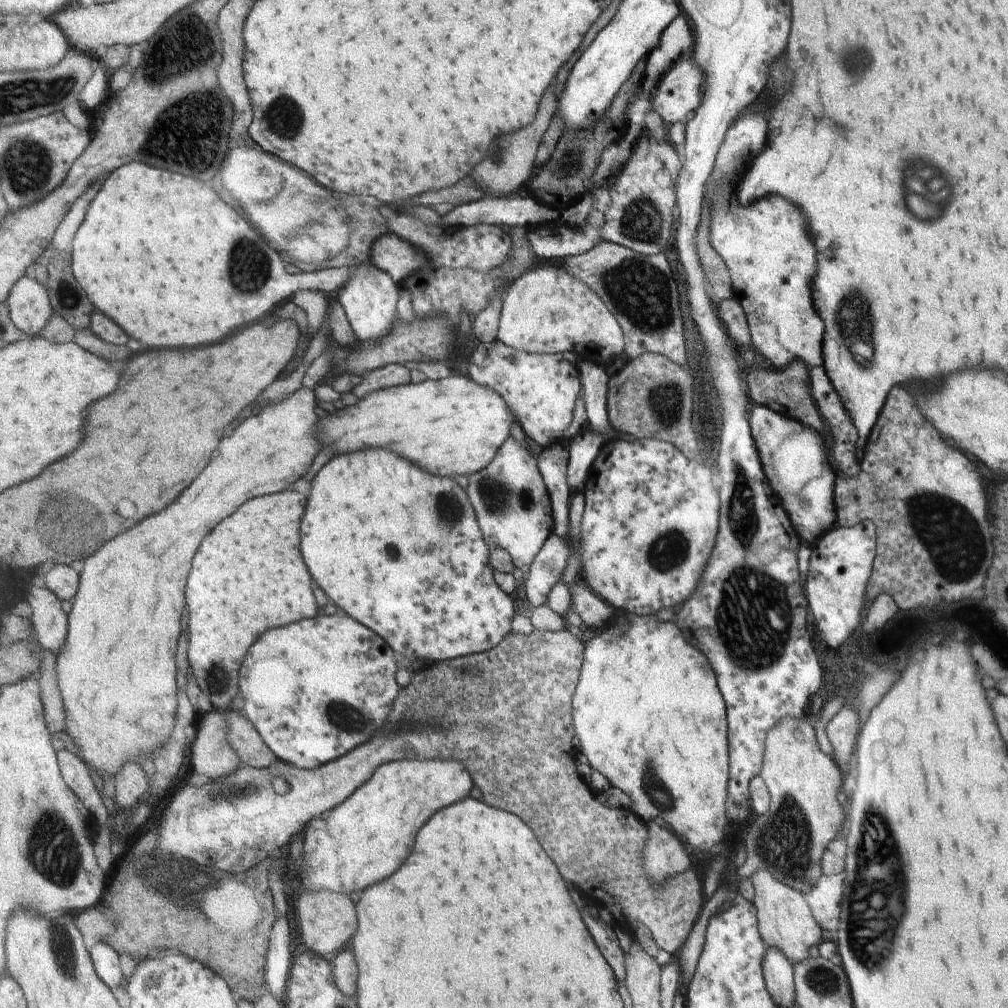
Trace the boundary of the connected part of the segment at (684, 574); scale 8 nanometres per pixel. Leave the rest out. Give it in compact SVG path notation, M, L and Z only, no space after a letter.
M615 438L603 445L587 484L584 492L587 510L580 534L580 578L623 612L649 616L661 608L672 609L684 604L704 572L718 529L718 492L711 484L709 470L689 460L671 442L652 438L627 442Z

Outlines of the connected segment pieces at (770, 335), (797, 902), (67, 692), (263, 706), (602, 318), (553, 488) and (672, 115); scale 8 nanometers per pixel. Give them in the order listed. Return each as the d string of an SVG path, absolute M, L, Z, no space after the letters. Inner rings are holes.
M759 107L758 109L750 108L746 114L739 116L729 125L724 134L724 142L717 151L704 192L703 203L707 204L709 210L708 238L713 250L728 270L732 296L741 305L750 334L750 343L757 358L769 360L775 369L783 369L794 361L805 364L807 368L821 367L821 343L825 334L825 324L817 316L810 297L811 278L817 254L806 233L806 220L796 206L777 195L768 195L746 207L739 206L736 199L734 188L741 178L735 180L735 176L744 176L752 160L765 148L765 137L768 136L766 111Z
M758 870L750 876L753 886L753 904L756 910L756 921L759 936L766 949L777 949L790 962L800 963L809 954L807 950L811 946L817 946L825 935L812 918L809 906L805 902L803 894L777 882L767 872Z
M301 387L295 394L288 397L282 403L269 405L265 407L257 416L245 420L233 436L223 438L221 446L219 446L219 454L215 456L213 462L203 470L203 474L197 478L197 482L193 482L189 486L189 490L185 490L185 494L177 500L177 504L169 506L169 510L163 510L161 514L147 518L143 524L135 526L133 530L129 530L129 534L121 534L121 538L115 538L113 542L109 542L109 546L101 548L95 556L87 557L85 562L79 566L80 587L78 593L74 596L71 613L69 619L69 634L63 648L60 650L60 655L57 657L57 672L58 683L62 692L62 697L65 705L66 730L76 750L79 758L83 760L89 767L94 769L98 776L103 779L107 776L116 780L119 773L122 772L124 766L128 763L137 763L143 766L145 758L150 758L153 762L153 756L156 749L162 747L172 735L176 727L176 716L178 713L178 664L177 651L179 638L181 638L181 622L183 622L183 608L185 608L185 590L187 590L187 578L191 574L193 568L193 558L199 553L199 546L205 540L205 537L224 521L230 517L236 510L241 508L246 502L251 499L272 495L286 491L291 484L295 484L299 478L305 478L307 470L311 468L315 456L321 450L320 440L318 439L318 429L316 426L319 422L319 416L315 412L317 408L317 396L315 392L308 387Z
M321 613L317 618L305 619L289 626L278 629L268 630L267 634L260 637L260 640L248 650L249 658L245 658L244 664L240 670L240 694L244 699L243 714L256 726L261 733L264 741L276 756L288 764L298 766L300 769L318 769L325 766L328 762L336 761L338 758L344 757L347 753L351 754L353 749L364 745L372 740L373 736L379 732L388 721L389 715L392 713L392 706L396 702L396 698L400 696L401 687L397 684L397 672L399 666L395 662L395 652L393 647L381 638L374 630L363 626L357 620L353 620L348 616L326 616Z
M553 265L527 271L515 280L503 300L498 340L528 353L559 354L567 350L604 366L626 352L623 327L605 302L562 266Z
M557 443L543 449L538 456L539 468L552 498L553 514L556 520L555 534L566 538L570 536L570 498L572 490L568 484L568 464L570 450L566 443Z
M691 58L682 59L664 76L654 106L666 128L688 122L699 106L703 76Z

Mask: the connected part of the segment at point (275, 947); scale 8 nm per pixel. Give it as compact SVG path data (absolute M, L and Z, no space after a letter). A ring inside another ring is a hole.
M279 915L270 932L269 962L266 964L265 976L269 992L279 1000L285 999L288 976L294 961L291 944L293 944L291 921Z

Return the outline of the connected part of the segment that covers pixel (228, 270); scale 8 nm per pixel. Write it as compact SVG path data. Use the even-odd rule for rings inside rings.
M132 162L128 165L114 170L104 180L103 188L98 196L90 204L86 212L84 223L77 231L74 240L74 252L72 258L72 269L75 278L84 287L85 292L101 313L109 315L127 334L137 338L139 342L151 346L151 348L195 348L195 346L209 346L221 342L225 336L229 336L233 330L235 333L245 326L259 322L263 316L272 313L276 308L284 304L291 296L300 290L310 290L319 292L337 292L353 280L358 268L339 267L336 269L320 269L313 273L302 271L296 275L290 275L283 264L283 258L278 250L273 250L265 238L261 238L249 220L241 218L237 210L233 210L229 204L225 204L219 194L209 188L207 184L187 178L181 174L173 174L167 170L159 170L157 167L149 166L147 163Z

